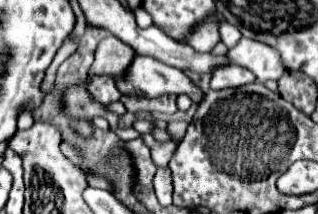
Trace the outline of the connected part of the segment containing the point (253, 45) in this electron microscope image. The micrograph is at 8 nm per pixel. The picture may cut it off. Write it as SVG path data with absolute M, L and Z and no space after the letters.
M243 37L233 49L229 49L227 55L231 57L233 63L253 71L253 75L257 77L259 83L265 83L269 79L277 81L287 71L281 61L281 55L273 47L269 47L261 41Z

